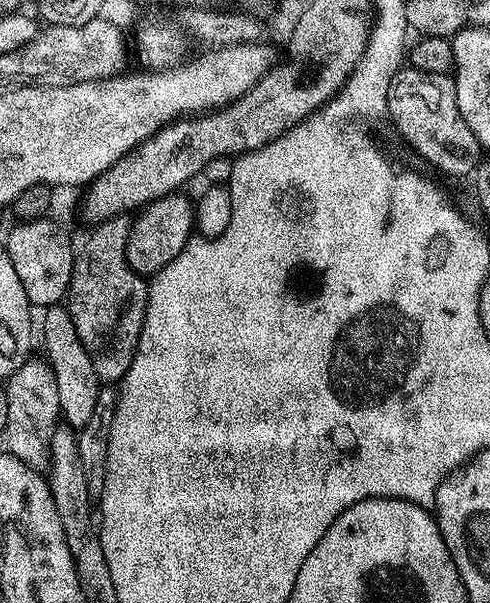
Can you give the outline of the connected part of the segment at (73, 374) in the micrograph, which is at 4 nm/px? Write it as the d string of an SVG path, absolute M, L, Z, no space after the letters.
M64 305L51 306L44 311L43 318L43 346L47 352L47 364L57 380L57 392L61 403L61 414L72 427L83 425L89 416L93 416L93 404L97 400L100 388L99 377L93 369L89 354L76 334L72 318L68 316Z

